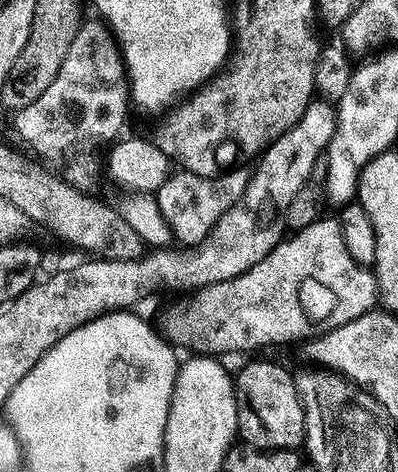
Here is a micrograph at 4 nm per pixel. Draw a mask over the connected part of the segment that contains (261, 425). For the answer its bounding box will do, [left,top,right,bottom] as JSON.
[234,361,304,449]

